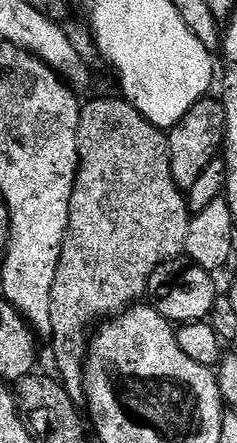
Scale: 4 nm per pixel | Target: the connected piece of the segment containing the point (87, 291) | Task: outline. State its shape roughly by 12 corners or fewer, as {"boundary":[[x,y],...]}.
{"boundary":[[124,98],[81,109],[51,286],[56,375],[185,251],[169,137]]}

